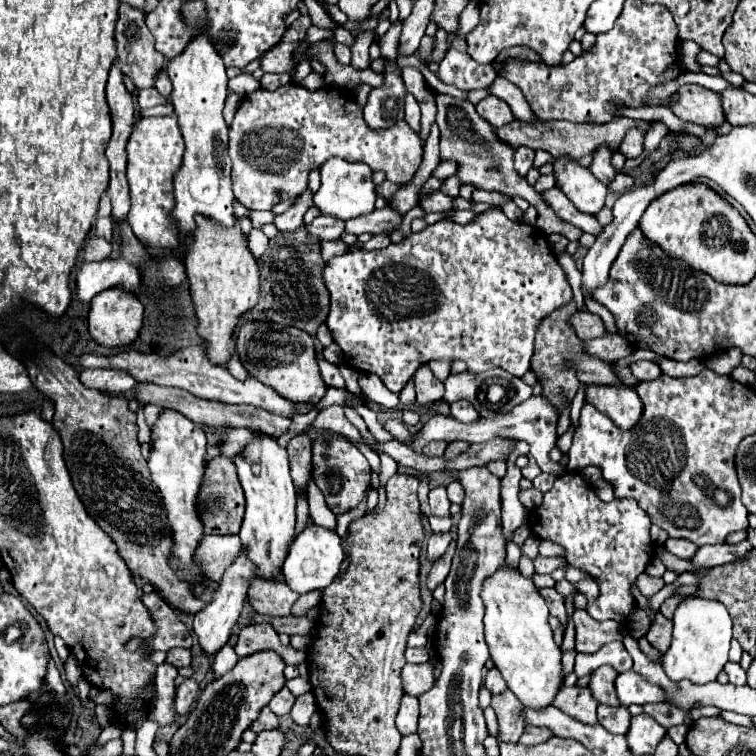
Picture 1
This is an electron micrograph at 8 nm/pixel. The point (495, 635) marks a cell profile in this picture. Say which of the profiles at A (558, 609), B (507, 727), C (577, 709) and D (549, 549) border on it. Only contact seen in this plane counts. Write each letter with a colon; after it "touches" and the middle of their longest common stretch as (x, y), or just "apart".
A: touches (545, 601)
B: touches (515, 696)
C: touches (556, 695)
D: apart

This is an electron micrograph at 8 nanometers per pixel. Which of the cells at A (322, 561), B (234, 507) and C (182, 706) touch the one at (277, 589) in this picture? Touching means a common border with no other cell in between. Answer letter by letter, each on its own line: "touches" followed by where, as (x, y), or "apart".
A: touches (291, 588)
B: apart
C: apart

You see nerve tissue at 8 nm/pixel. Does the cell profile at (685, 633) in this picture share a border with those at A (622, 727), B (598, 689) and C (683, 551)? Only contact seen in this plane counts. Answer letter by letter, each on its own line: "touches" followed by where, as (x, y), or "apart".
A: apart
B: apart
C: apart

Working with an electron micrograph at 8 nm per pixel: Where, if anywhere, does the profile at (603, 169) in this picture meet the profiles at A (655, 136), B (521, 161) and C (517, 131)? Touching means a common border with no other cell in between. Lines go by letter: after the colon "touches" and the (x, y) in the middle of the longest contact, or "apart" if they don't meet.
A: apart
B: apart
C: touches (603, 146)

